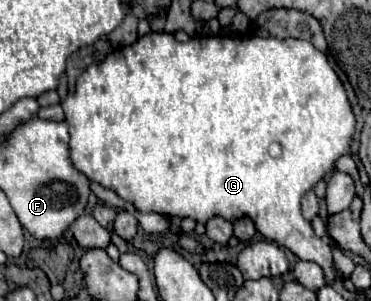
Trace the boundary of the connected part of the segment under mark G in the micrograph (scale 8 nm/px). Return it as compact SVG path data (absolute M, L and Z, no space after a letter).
M154 33L144 35L138 41L134 41L128 47L122 47L122 51L110 53L102 63L90 65L76 81L76 91L68 95L62 103L62 109L66 113L66 121L70 125L70 159L88 179L100 183L106 189L112 189L118 193L124 201L132 203L138 211L154 211L160 215L170 217L192 217L198 223L206 223L210 217L220 215L228 217L228 221L236 221L242 215L248 215L256 229L266 237L276 241L278 245L288 247L294 255L306 261L314 261L322 265L326 273L328 285L332 285L334 277L338 275L332 259L332 251L326 243L322 243L320 237L312 231L310 221L302 217L300 211L300 199L302 195L312 189L330 169L334 169L334 163L340 155L350 151L352 135L354 135L354 113L348 103L346 91L336 77L334 69L330 67L324 53L320 53L312 43L300 41L300 39L262 39L262 37L192 37L186 43L176 41L170 33Z

